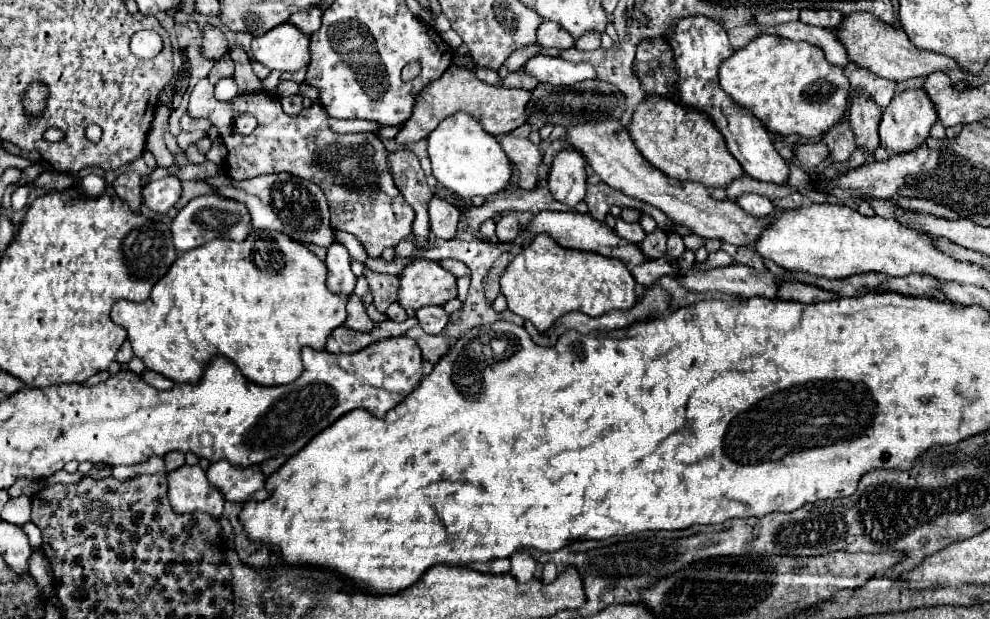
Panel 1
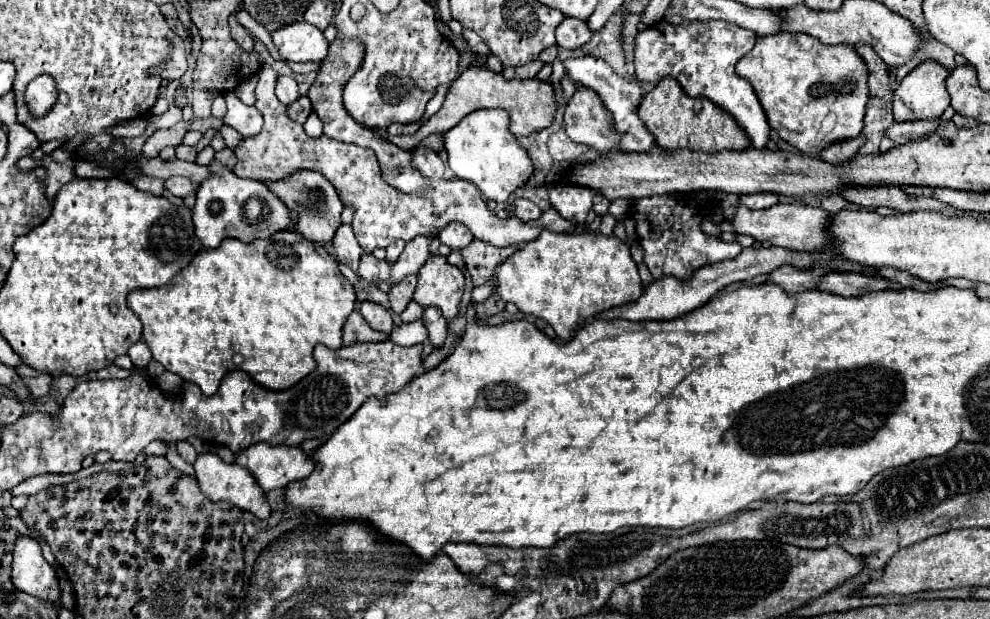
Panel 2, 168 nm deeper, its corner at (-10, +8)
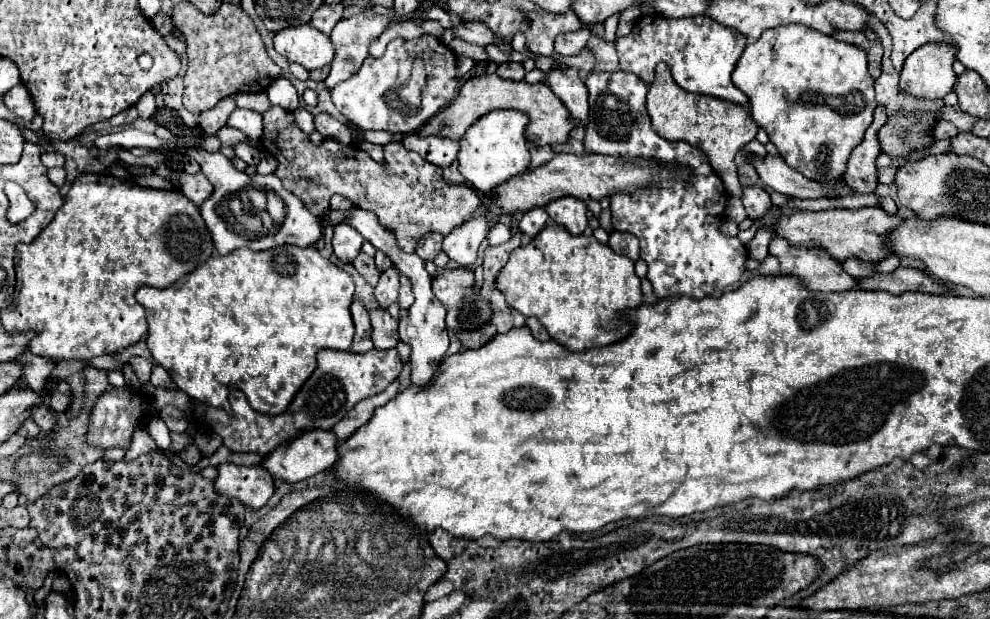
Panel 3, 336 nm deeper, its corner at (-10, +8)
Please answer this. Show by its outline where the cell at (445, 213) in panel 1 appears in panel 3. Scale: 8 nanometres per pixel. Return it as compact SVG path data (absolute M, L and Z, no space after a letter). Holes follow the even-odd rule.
M481 216L479 222L467 220L449 232L443 240L443 252L461 266L471 266L477 260L477 250L487 234L488 221Z

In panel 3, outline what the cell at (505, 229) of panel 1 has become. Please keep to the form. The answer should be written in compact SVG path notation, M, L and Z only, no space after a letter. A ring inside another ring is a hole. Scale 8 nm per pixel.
M533 208L529 212L523 214L521 222L519 222L519 230L523 234L529 234L531 238L535 238L547 224L547 212L545 208Z

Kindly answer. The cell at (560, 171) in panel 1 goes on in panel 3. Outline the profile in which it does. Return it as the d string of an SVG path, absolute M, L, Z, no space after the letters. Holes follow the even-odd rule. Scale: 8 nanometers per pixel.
M559 198L555 202L549 202L549 206L545 208L547 214L561 224L569 234L583 234L583 230L587 228L587 206L583 200L577 198Z

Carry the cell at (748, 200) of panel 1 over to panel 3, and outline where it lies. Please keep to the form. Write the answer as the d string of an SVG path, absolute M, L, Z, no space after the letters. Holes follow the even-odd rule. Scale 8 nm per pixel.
M745 186L741 200L743 200L743 206L745 206L749 218L753 220L753 226L747 232L741 232L739 238L741 238L741 242L749 242L753 238L753 232L757 232L759 224L767 216L767 212L773 208L773 204L771 204L769 194L761 186Z

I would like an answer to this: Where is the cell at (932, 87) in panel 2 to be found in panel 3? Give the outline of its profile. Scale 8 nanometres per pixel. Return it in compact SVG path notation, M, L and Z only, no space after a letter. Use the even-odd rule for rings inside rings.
M927 42L919 46L903 64L901 86L909 94L921 98L943 98L947 96L955 82L957 74L953 72L957 48L943 42Z

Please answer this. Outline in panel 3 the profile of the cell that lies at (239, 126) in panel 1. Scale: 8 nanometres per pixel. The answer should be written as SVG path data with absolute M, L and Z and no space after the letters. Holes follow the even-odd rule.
M235 108L227 120L229 126L245 132L251 140L259 140L261 138L261 122L263 116L255 110L247 110L247 108Z

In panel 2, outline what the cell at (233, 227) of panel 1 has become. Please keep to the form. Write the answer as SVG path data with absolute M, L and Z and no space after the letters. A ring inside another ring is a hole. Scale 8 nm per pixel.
M213 160L211 178L203 182L197 190L197 204L193 208L193 226L195 226L195 236L199 238L199 242L205 248L215 248L225 238L237 238L241 242L251 242L255 238L269 238L275 230L291 230L295 216L291 216L289 212L291 210L287 210L287 206L283 206L283 202L279 202L279 198L275 198L263 182L239 178L233 174L233 170ZM251 198L259 198L265 206L269 206L269 214L263 220L253 220L247 214L247 202Z

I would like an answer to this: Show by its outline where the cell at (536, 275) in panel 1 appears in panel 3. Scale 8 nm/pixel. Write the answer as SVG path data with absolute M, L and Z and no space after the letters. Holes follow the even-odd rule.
M551 224L539 232L527 246L511 252L507 266L497 276L497 286L505 294L507 304L523 316L535 316L551 334L553 340L567 346L569 350L587 350L597 346L607 346L629 336L629 322L621 314L629 308L643 304L641 280L633 270L633 260L613 252L609 246L599 244L593 236L573 236L567 234L559 224Z

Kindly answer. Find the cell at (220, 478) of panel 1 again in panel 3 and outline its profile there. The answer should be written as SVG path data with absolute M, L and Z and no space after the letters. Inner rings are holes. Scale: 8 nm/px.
M311 430L311 432L305 432L303 436L295 438L293 442L275 448L261 464L263 464L265 470L269 470L273 474L273 478L295 484L299 480L311 478L311 476L327 470L329 466L333 466L339 460L337 446L339 446L339 440L337 440L335 432L331 432L331 430Z

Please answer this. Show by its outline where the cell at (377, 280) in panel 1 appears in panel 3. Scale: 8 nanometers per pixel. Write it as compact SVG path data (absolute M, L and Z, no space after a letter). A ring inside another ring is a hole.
M401 276L401 288L399 288L399 306L409 308L413 304L413 292L411 292L411 282L407 276Z

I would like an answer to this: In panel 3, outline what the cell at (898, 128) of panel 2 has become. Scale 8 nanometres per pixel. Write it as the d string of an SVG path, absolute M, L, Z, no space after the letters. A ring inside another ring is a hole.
M943 120L943 122L935 124L933 134L935 134L935 140L943 140L943 138L953 138L953 136L957 136L959 130L957 130L951 122L945 122L945 120Z

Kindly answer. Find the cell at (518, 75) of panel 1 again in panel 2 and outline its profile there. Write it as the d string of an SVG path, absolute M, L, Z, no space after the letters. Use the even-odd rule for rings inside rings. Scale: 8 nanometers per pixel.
M533 60L529 64L517 66L517 68L503 68L503 76L505 78L535 78L535 74L543 68L545 62L541 60Z

